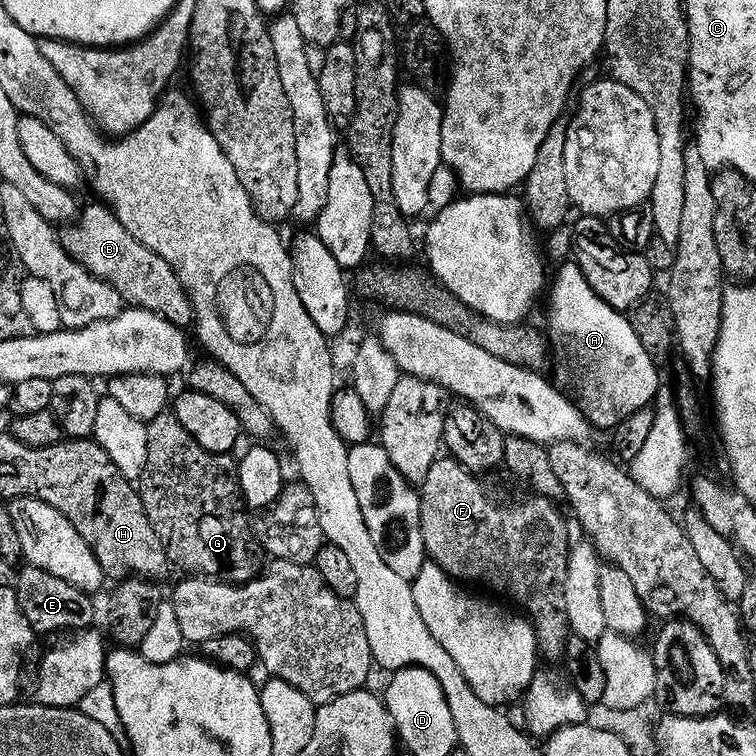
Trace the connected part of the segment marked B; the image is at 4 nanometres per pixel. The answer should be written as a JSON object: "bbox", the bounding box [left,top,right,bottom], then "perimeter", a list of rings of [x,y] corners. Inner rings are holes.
{"bbox":[59,202,196,330],"perimeter":[[[95,202],[88,209],[81,211],[78,222],[73,222],[59,233],[60,242],[66,254],[74,258],[94,278],[114,286],[118,294],[122,294],[125,305],[142,310],[157,312],[166,317],[170,323],[188,330],[193,327],[196,312],[188,297],[188,291],[182,286],[178,274],[166,262],[166,258],[158,258],[150,246],[142,246],[122,222],[112,213],[112,209],[103,203]]]}

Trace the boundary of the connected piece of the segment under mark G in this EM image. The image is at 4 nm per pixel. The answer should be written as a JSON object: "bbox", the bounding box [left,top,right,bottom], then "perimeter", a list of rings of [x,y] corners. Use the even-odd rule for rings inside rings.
{"bbox":[138,411,265,584],"perimeter":[[[175,411],[158,414],[158,418],[147,421],[147,426],[148,461],[138,491],[150,518],[150,526],[154,526],[154,534],[158,534],[160,547],[168,555],[169,561],[175,567],[177,564],[184,574],[199,574],[229,584],[245,584],[255,580],[265,563],[265,553],[262,548],[260,553],[260,548],[252,537],[252,524],[248,521],[244,491],[240,488],[239,463],[230,454],[223,456],[202,450],[202,446],[190,438],[186,426],[178,422]]]}

